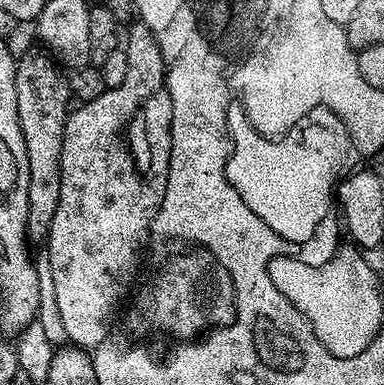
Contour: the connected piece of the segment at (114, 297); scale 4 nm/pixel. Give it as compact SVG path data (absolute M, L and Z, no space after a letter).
M142 23L135 24L127 26L126 40L122 45L127 60L127 72L122 83L118 87L107 89L102 95L98 95L98 99L77 104L68 114L66 135L62 139L60 202L58 203L58 211L54 211L54 223L50 223L46 242L46 252L50 257L50 266L54 273L54 296L58 299L59 314L62 315L62 327L66 329L68 341L75 348L85 351L94 351L103 345L100 337L104 337L104 329L108 329L108 317L112 317L112 312L116 309L116 301L120 301L120 293L124 293L124 285L128 285L128 281L132 277L132 269L136 269L136 253L140 253L140 241L144 242L144 233L148 233L148 221L152 221L152 213L156 213L156 205L160 205L160 193L164 193L164 176L168 174L170 167L172 104L168 90L168 70L162 51L158 47L156 37L150 31L150 27L146 27Z

